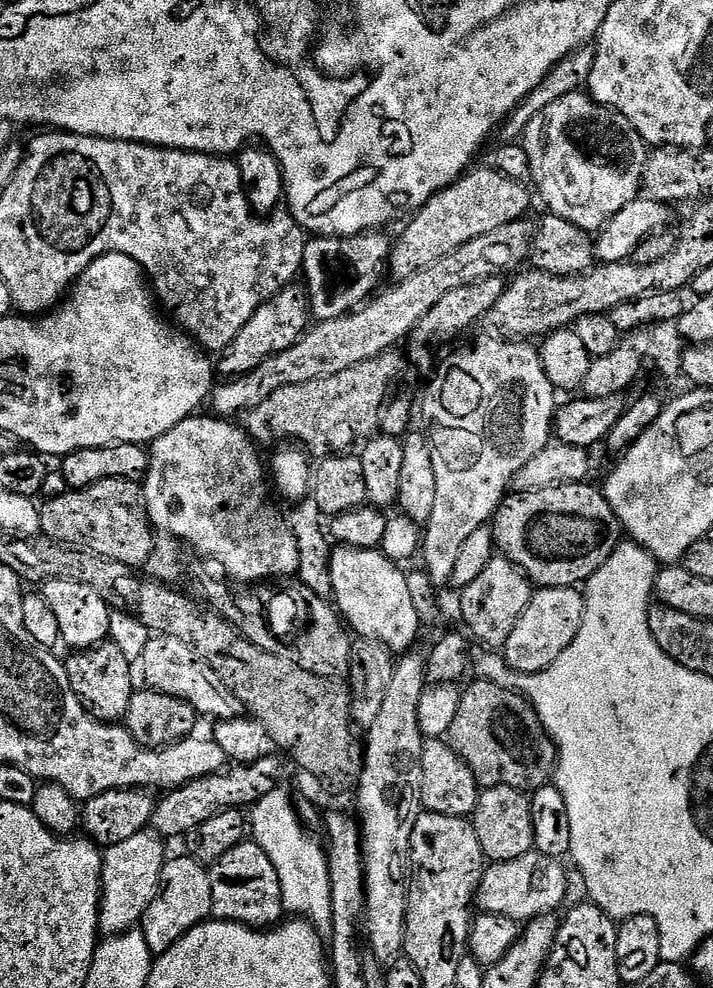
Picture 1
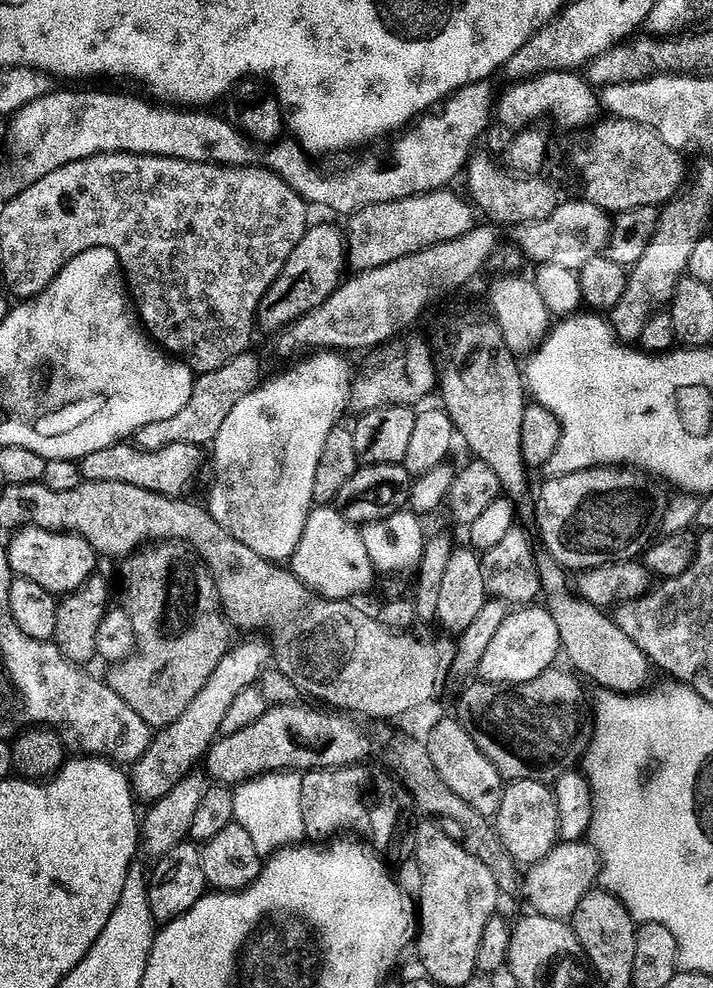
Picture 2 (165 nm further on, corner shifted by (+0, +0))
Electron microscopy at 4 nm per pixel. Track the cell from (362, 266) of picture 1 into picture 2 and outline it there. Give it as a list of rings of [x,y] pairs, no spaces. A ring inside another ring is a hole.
[[[452,190],[428,192],[425,196],[411,196],[398,202],[386,202],[385,204],[372,204],[368,208],[361,208],[347,221],[348,240],[346,236],[346,261],[353,268],[353,273],[368,272],[376,267],[386,266],[395,259],[406,258],[416,252],[438,246],[440,243],[448,243],[466,235],[467,232],[477,227],[478,216],[473,205],[463,195],[455,196]]]

